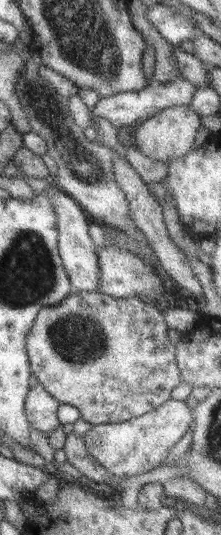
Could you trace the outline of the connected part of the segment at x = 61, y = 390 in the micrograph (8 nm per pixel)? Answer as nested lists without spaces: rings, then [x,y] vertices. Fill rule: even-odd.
[[[100,292],[72,293],[64,298],[58,305],[45,307],[40,310],[31,332],[27,335],[26,349],[28,349],[28,361],[30,361],[30,372],[36,376],[37,381],[44,389],[61,404],[74,406],[81,418],[96,424],[125,423],[128,419],[142,417],[144,414],[159,408],[172,398],[172,391],[181,384],[180,367],[176,363],[176,344],[170,342],[168,332],[170,328],[163,318],[163,308],[153,305],[151,302],[143,302],[140,298],[113,298],[108,294]]]

